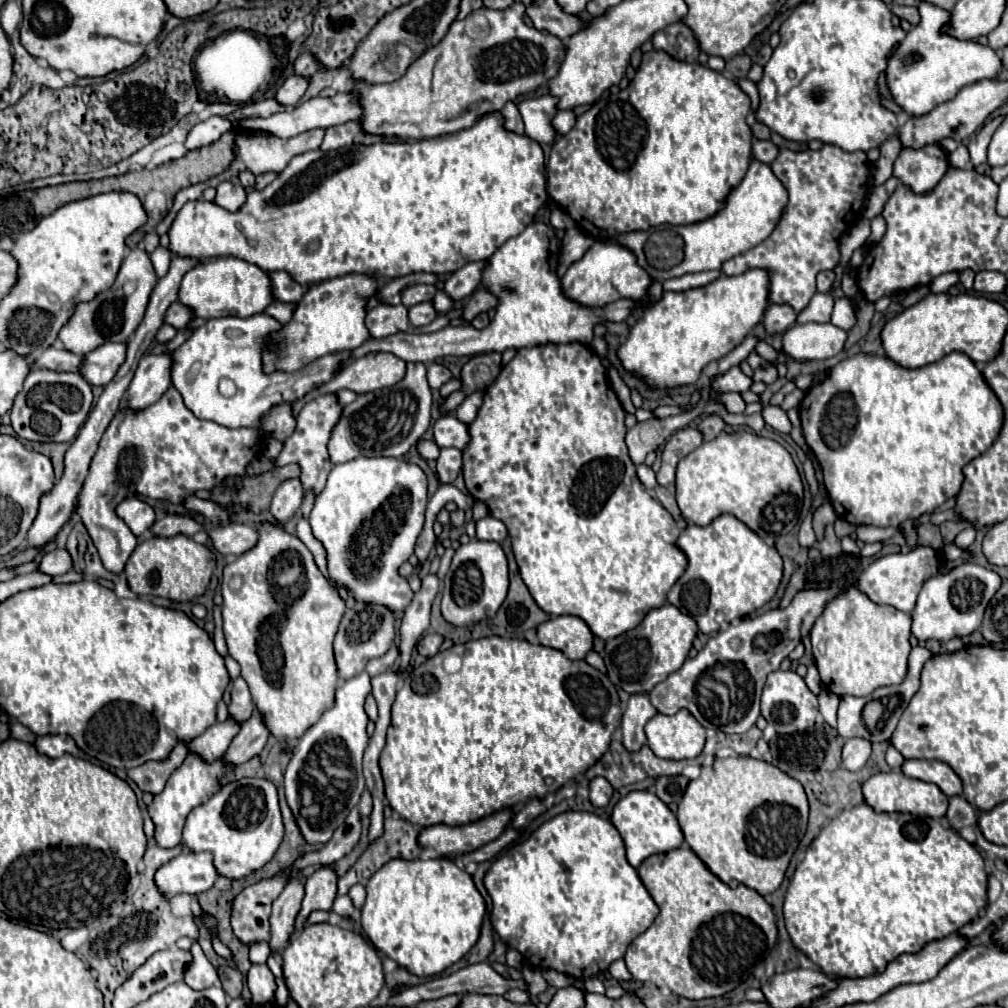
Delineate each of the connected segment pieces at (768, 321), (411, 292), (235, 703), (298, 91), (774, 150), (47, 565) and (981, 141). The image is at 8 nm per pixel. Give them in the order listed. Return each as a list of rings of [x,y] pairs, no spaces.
[[[769,304],[761,322],[765,326],[765,334],[775,336],[789,330],[791,324],[795,324],[795,318],[797,316],[795,312],[791,312],[791,308],[783,308],[783,304]]]
[[[417,284],[417,286],[409,286],[405,292],[403,292],[403,306],[415,306],[415,304],[421,304],[421,302],[429,302],[433,300],[437,288],[435,286],[427,286],[427,284]]]
[[[239,676],[233,680],[233,688],[231,688],[231,702],[229,702],[229,716],[237,722],[243,724],[251,718],[253,714],[253,700],[249,694],[249,686],[247,682]]]
[[[289,76],[289,78],[277,88],[275,100],[277,100],[281,106],[291,108],[291,106],[295,106],[295,104],[301,100],[301,96],[305,94],[305,90],[307,90],[307,80],[299,80],[299,76]]]
[[[757,140],[757,142],[753,142],[753,156],[759,162],[771,164],[777,154],[779,154],[779,148],[771,140]]]
[[[53,548],[53,550],[47,550],[43,556],[41,556],[41,562],[39,562],[39,572],[43,574],[49,574],[49,576],[57,576],[57,574],[65,574],[71,570],[71,556],[65,548]]]
[[[1003,116],[987,122],[967,144],[967,150],[969,150],[969,156],[971,156],[971,164],[973,166],[979,166],[987,160],[987,146],[991,142],[991,136],[995,132],[995,128],[999,126],[999,120],[1003,120]]]

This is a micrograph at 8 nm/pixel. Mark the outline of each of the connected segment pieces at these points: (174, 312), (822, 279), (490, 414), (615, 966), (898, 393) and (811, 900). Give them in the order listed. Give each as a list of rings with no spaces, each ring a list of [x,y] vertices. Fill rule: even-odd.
[[[171,304],[163,316],[163,324],[171,324],[173,328],[183,328],[183,324],[187,324],[187,320],[191,320],[195,316],[191,316],[191,312],[187,312],[187,308],[179,308],[179,304]]]
[[[823,270],[823,272],[819,272],[819,274],[817,274],[817,288],[819,288],[819,292],[827,292],[827,290],[831,288],[833,280],[835,280],[833,270]]]
[[[543,344],[535,348],[517,350],[515,358],[501,370],[497,380],[487,388],[483,406],[477,418],[469,424],[469,428],[471,428],[471,444],[467,444],[467,448],[463,450],[463,476],[467,490],[475,500],[485,502],[491,514],[503,520],[503,524],[507,526],[513,542],[513,554],[519,564],[519,574],[527,584],[531,596],[539,604],[539,608],[543,608],[551,616],[561,616],[561,614],[579,616],[587,622],[587,626],[597,638],[609,640],[635,628],[649,610],[661,608],[667,602],[669,588],[677,582],[677,578],[687,568],[687,556],[677,548],[679,528],[673,516],[655,498],[649,496],[649,492],[635,474],[635,464],[631,462],[623,440],[627,432],[625,410],[617,400],[615,392],[609,388],[609,382],[605,378],[605,368],[599,356],[593,352],[593,348],[585,344]]]
[[[615,960],[615,962],[609,966],[609,972],[611,972],[611,976],[613,976],[615,980],[619,980],[619,982],[629,982],[629,980],[633,980],[633,976],[629,974],[629,970],[627,970],[627,966],[625,966],[625,960]]]
[[[951,352],[923,368],[903,368],[887,356],[855,354],[837,362],[829,376],[805,392],[799,404],[805,440],[815,452],[829,500],[849,524],[895,526],[907,516],[919,518],[945,500],[955,498],[963,484],[963,466],[985,452],[1003,426],[1003,406],[981,370],[963,352]]]
[[[863,802],[851,810],[843,810],[825,828],[821,828],[819,836],[813,840],[813,844],[805,852],[803,862],[797,866],[797,870],[793,874],[793,880],[785,894],[783,914],[785,914],[787,932],[789,932],[795,948],[799,948],[809,960],[813,960],[827,976],[863,978],[863,976],[883,972],[885,966],[901,954],[915,954],[927,942],[941,940],[941,938],[957,932],[961,926],[969,924],[979,914],[979,910],[985,906],[987,906],[987,872],[985,872],[983,856],[979,854],[979,850],[973,844],[969,844],[965,838],[961,838],[955,828],[951,828],[949,824],[945,824],[941,820],[929,818],[929,816],[913,816],[913,814],[899,814],[899,812],[895,812],[895,814],[875,812],[869,804]]]

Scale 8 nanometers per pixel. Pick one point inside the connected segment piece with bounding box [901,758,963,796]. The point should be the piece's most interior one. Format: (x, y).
(935, 771)

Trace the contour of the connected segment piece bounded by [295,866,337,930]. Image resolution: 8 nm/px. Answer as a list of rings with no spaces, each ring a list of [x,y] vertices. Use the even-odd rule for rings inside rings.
[[[321,866],[317,868],[307,880],[305,880],[305,898],[303,898],[303,906],[299,912],[299,920],[297,930],[303,928],[307,916],[313,910],[331,910],[333,900],[337,894],[337,874],[333,868],[329,866]]]

